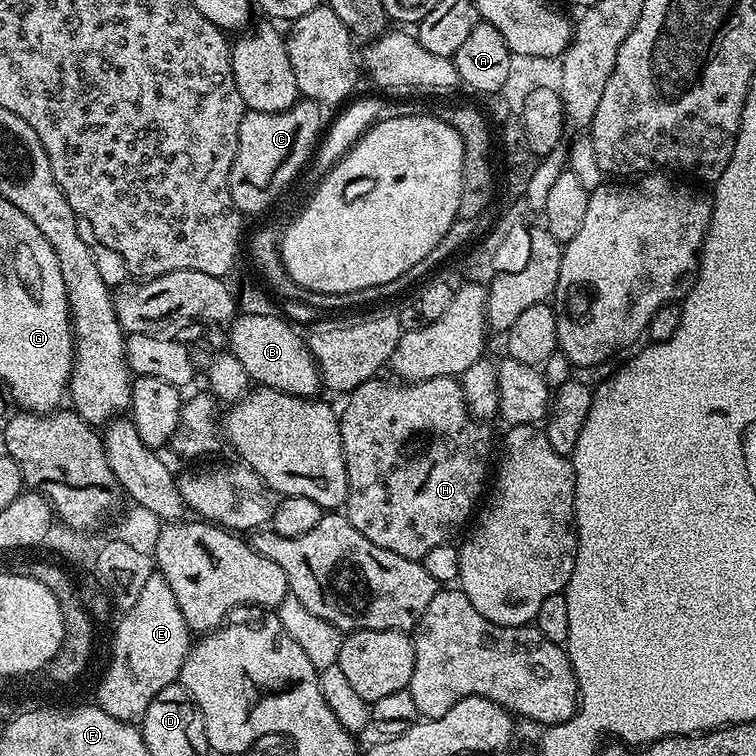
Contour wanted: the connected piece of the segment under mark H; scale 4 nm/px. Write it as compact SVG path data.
M443 376L396 384L380 379L362 382L362 386L347 393L348 405L338 416L342 438L340 454L344 457L348 483L348 496L342 508L354 530L370 538L374 546L402 554L402 558L423 561L434 546L449 543L452 535L473 519L476 499L485 495L490 480L488 459L492 456L492 432L488 428L491 427L468 413L459 379Z

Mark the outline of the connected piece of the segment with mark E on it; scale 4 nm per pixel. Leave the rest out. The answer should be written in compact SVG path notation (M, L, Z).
M154 574L150 582L146 582L138 602L134 602L134 606L130 606L130 610L119 618L120 625L112 636L112 657L109 658L108 669L96 688L94 700L102 710L106 710L106 714L125 722L136 722L163 688L179 681L184 660L188 657L190 629L186 618L182 618L182 610L178 610L178 602L174 598L174 592L170 590L170 582L166 582L166 578L159 574Z

